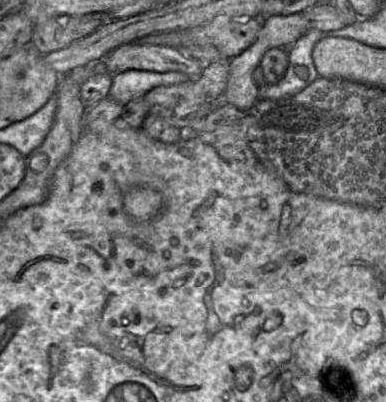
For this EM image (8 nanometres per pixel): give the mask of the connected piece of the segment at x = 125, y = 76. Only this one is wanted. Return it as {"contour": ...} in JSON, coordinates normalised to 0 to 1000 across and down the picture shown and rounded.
{"contour":[[[334,172],[293,187],[280,239],[326,261],[342,246],[373,239],[396,219],[459,211],[492,197],[500,194],[464,177],[399,179]]]}

